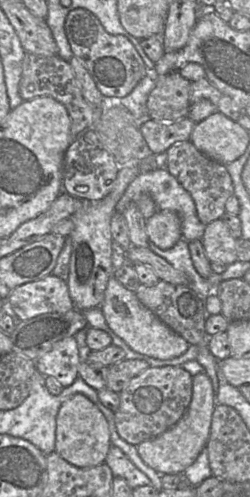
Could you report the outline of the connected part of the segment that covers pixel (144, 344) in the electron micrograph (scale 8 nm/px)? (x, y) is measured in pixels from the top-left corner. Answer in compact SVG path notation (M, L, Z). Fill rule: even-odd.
M111 276L108 281L100 308L111 332L121 338L130 349L137 353L155 359L166 360L179 357L190 346L182 336L146 308L139 301L134 291L125 288L114 276Z

